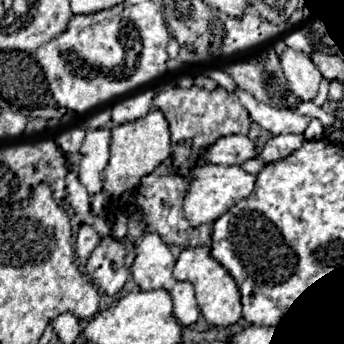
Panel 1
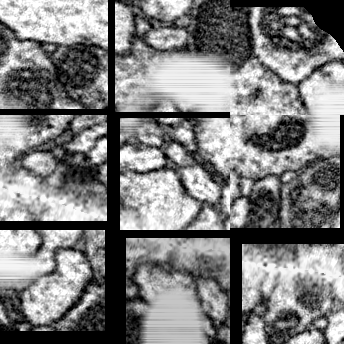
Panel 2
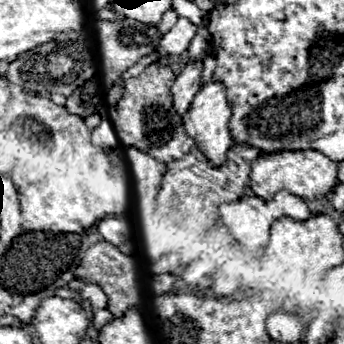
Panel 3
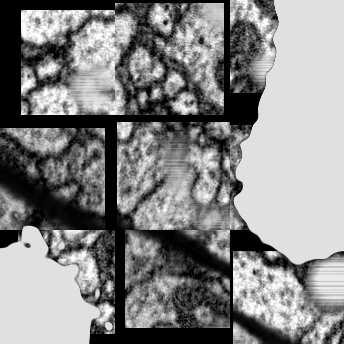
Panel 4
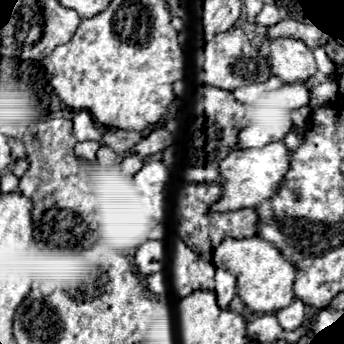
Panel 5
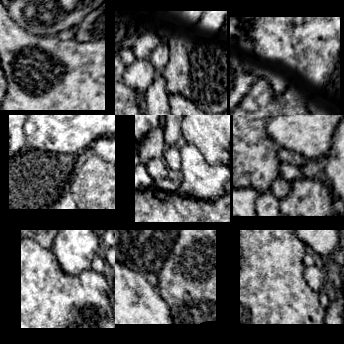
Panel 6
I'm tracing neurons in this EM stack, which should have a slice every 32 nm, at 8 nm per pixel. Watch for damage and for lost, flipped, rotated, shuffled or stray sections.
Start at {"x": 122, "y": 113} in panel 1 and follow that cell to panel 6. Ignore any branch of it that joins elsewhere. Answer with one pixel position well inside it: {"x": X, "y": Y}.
{"x": 158, "y": 101}

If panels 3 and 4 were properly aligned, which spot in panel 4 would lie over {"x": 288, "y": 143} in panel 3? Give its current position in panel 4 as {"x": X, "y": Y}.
{"x": 17, "y": 148}

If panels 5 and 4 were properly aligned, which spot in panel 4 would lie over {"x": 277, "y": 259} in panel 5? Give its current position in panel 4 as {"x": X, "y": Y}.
{"x": 16, "y": 140}

